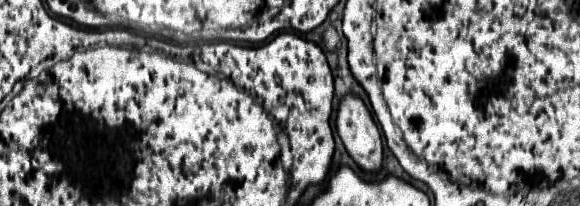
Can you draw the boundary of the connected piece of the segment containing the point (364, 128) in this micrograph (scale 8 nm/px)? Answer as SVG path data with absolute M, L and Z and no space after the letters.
M346 94L342 98L336 112L336 132L362 170L374 172L382 166L381 131L362 98L356 94Z

